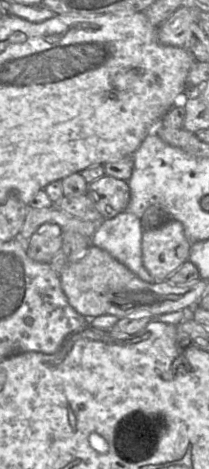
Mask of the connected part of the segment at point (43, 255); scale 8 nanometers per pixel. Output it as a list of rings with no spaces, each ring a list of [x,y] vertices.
[[[45,223],[26,242],[28,257],[37,262],[50,263],[61,250],[63,231],[55,223]]]

